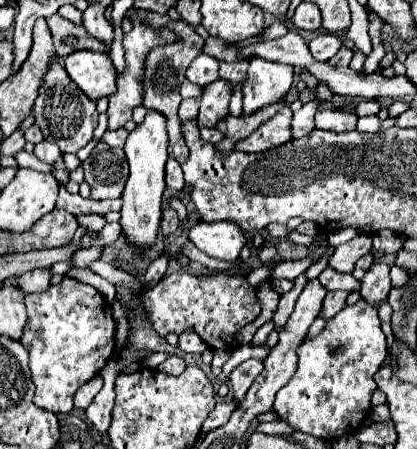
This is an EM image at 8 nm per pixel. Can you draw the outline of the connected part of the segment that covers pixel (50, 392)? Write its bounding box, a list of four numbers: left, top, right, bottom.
[23,277,115,413]

